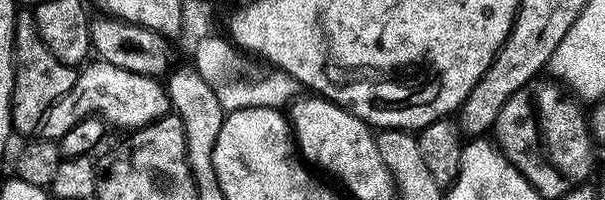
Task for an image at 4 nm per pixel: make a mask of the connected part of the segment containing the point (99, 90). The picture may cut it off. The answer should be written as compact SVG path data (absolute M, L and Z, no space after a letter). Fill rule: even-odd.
M102 62L93 63L88 63L79 72L77 86L73 86L73 90L69 90L69 94L65 94L65 98L61 98L57 106L53 106L49 117L50 139L62 142L69 130L74 130L90 116L99 117L112 129L124 128L135 134L139 129L172 115L173 97L162 79L142 76Z

